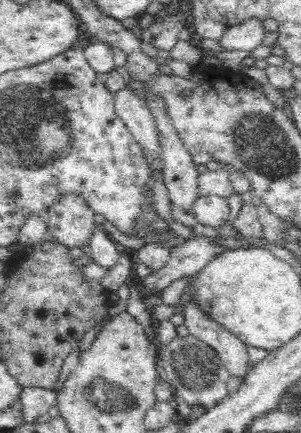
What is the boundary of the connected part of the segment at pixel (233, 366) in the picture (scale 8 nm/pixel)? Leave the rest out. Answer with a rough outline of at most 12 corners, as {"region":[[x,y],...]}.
{"region":[[193,306],[189,332],[212,345],[231,376],[251,371],[248,345]]}

